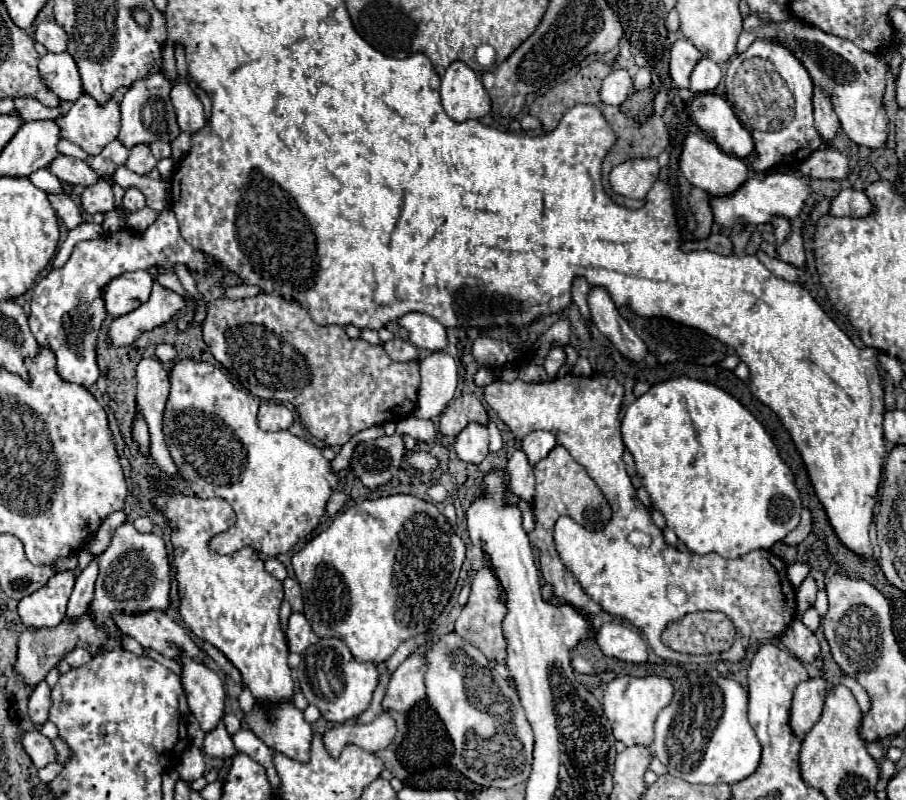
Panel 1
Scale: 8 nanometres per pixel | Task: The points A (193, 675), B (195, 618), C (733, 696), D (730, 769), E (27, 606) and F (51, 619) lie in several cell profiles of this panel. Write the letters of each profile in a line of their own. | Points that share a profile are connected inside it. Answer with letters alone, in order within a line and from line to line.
A
B
C D
E F

